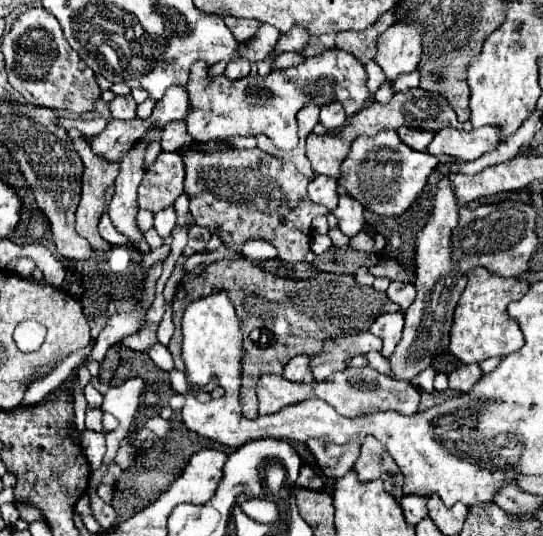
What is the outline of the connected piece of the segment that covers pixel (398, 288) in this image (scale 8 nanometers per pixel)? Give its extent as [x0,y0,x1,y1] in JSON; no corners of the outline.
[387,283,415,313]

